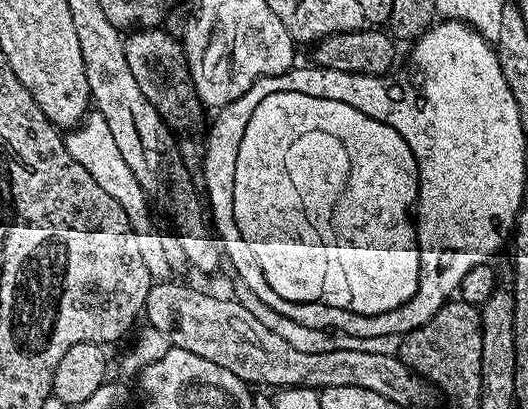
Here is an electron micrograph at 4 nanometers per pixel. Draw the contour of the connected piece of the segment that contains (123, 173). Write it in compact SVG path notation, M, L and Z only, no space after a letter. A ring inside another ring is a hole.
M90 112L86 114L80 126L72 127L64 135L64 140L67 152L71 152L71 156L79 160L79 164L83 164L87 172L91 172L95 184L99 184L99 188L104 188L119 203L119 208L127 212L127 220L135 232L135 240L139 240L139 252L143 256L143 261L147 263L147 272L155 276L168 275L165 273L170 273L171 267L167 262L167 255L163 252L161 234L153 231L153 222L149 219L151 203L145 197L143 190L139 188L139 182L135 180L131 168L127 168L127 160L119 156L119 147L115 145L115 139L111 137L111 128L107 128L107 120L103 120L101 114Z

